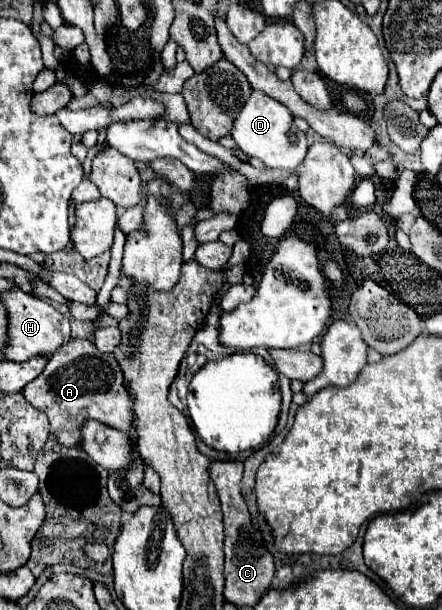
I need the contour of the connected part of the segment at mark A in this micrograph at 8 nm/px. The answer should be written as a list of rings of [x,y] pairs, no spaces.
[[[69,339],[57,355],[51,355],[43,373],[25,385],[25,399],[45,411],[51,431],[63,447],[81,447],[81,427],[85,421],[95,419],[119,431],[131,431],[135,423],[133,395],[123,385],[123,373],[113,355],[97,351],[91,339]]]

